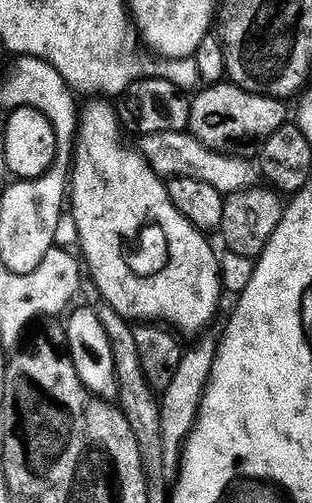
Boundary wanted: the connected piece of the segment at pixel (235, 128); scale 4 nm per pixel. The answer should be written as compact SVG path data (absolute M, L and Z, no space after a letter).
M231 81L213 83L203 88L190 103L188 131L212 151L231 156L255 156L278 129L290 119L290 107L285 100L272 99L269 95L255 95L244 91Z

